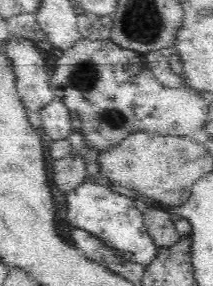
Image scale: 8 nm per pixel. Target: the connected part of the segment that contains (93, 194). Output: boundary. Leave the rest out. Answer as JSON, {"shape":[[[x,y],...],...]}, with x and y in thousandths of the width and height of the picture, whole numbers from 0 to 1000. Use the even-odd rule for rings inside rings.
{"shape":[[[408,633],[310,675],[315,766],[362,804],[399,804],[502,860],[549,874],[587,909],[695,927],[732,899],[746,860],[681,804],[667,745],[634,720],[634,699],[559,678],[516,654]]]}

